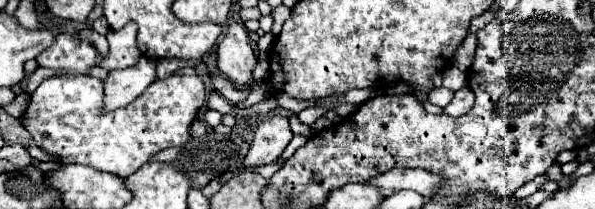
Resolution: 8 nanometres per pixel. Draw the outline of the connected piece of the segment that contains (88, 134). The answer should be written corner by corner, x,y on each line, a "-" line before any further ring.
60,33
50,49
46,49
42,55
36,57
40,67
52,69
56,75
44,79
38,89
30,95
30,103
26,113
22,115
22,125
30,131
36,145
44,149
48,155
60,159
62,163
80,163
94,167
98,171
114,173
122,179
130,177
134,171
138,171
152,155
156,155
162,149
178,147
190,141
190,125
196,119
200,107
206,103
206,87
200,77
184,77
184,75
172,75
166,79
156,79
140,97
136,97
130,105
116,109
116,111
104,111
104,85
100,79
90,75
90,69
98,61
98,51
80,41
76,35

